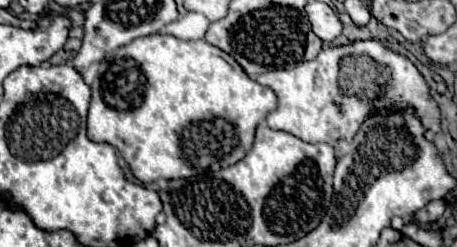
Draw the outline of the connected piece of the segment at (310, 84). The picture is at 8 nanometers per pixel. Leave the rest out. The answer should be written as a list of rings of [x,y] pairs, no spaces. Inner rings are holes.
[[[354,41],[342,47],[324,47],[314,59],[294,69],[276,69],[256,77],[278,97],[278,107],[266,117],[270,129],[292,133],[308,143],[350,141],[362,119],[374,109],[414,107],[426,123],[426,135],[434,139],[432,123],[440,121],[440,111],[428,93],[428,85],[418,69],[402,55],[380,47],[378,41]]]

